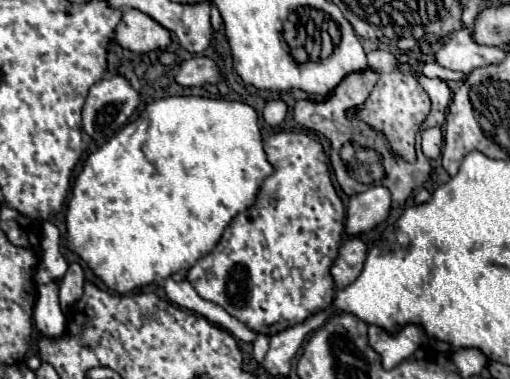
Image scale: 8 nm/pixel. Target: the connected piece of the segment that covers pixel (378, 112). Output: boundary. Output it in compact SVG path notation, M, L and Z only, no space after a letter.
M371 51L367 53L367 63L369 63L369 69L379 71L379 81L373 87L371 95L367 97L367 103L363 105L363 111L359 117L371 127L383 131L385 137L389 139L389 145L399 155L403 155L407 161L415 161L415 133L419 131L421 123L431 111L431 99L429 95L425 95L425 89L421 87L421 83L417 81L413 73L403 73L397 69L401 61L393 53Z

